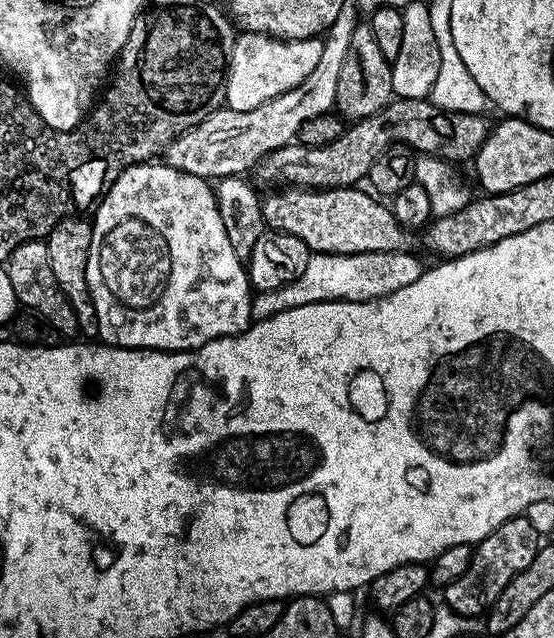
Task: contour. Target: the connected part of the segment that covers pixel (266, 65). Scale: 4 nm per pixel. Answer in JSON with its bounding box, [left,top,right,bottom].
[225,32,323,110]

